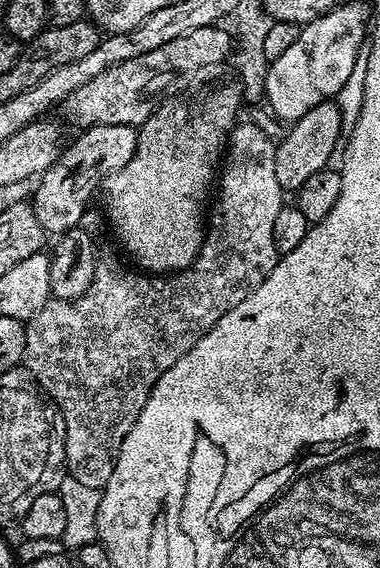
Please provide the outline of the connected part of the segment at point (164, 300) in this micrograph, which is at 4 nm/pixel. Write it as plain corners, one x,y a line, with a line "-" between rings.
244,121
234,125
233,130
229,132
227,148
223,154
223,164
219,169
219,184
215,189
215,200
208,210
207,224
203,229
201,250
198,251
197,258
186,269
168,275
150,275
148,272
130,267
124,260
121,262
117,257
102,256
95,267
91,287
87,287
85,294
74,301
64,301
59,297
53,297
34,317
30,317
25,325
24,368
29,368
30,375
38,381
36,384
39,386
40,392
56,405
61,423
65,426
65,467
68,476
74,477
84,486
100,490
105,488
111,479
111,471
117,462
117,453
121,450
123,439
139,419
147,399
153,394
157,380
171,366
179,363
179,359
183,359
183,355
187,355
187,351
191,351
191,347
195,343
199,343
199,339
203,339
203,335
207,335
207,331
211,331
211,327
215,327
215,323
219,323
219,319
223,319
223,315
227,315
227,311
231,311
231,307
239,307
239,303
243,303
243,299
247,299
253,294
255,287
259,287
259,283
263,283
263,279
267,279
267,275
271,275
271,271
277,265
279,254
275,247
274,224
275,215
279,215
283,204
283,198
281,198
283,191
279,187
279,179
275,179
275,141
274,138
269,138
259,126

